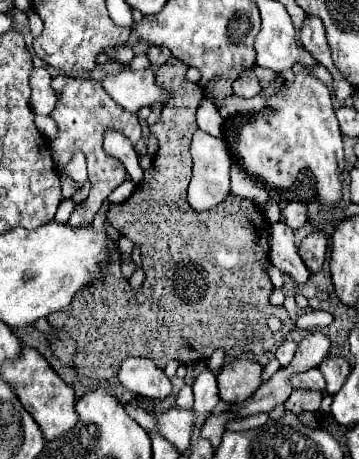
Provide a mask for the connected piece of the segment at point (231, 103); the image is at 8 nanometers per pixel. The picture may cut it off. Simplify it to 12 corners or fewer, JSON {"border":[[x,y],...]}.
{"border":[[264,94],[220,102],[220,116],[256,114],[268,106]]}

